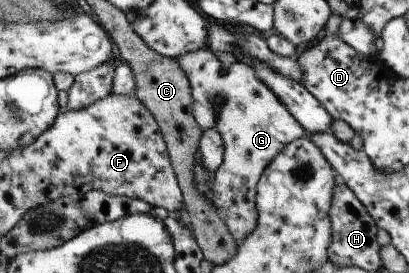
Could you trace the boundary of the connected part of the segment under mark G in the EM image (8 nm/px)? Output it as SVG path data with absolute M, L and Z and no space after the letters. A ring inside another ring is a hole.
M206 48L179 55L179 57L175 57L175 61L179 63L179 67L183 69L189 79L193 99L192 113L197 124L202 130L215 129L221 135L224 151L223 162L219 165L217 172L212 175L208 198L216 208L221 221L225 223L227 231L233 235L237 243L241 243L257 227L258 213L255 197L256 186L261 179L261 175L265 172L267 165L281 153L285 145L306 136L306 131L289 113L289 109L276 97L273 89L269 89L269 85L265 85L265 81L261 81L257 77L257 73L251 65L244 62L235 62L229 65L227 69L227 67L223 67L218 57ZM217 95L223 97L223 105L215 111L213 103L215 103Z

